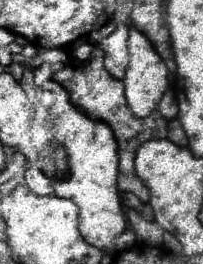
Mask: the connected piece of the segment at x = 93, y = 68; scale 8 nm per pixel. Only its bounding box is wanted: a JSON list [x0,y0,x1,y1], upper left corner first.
[54,47,168,153]

